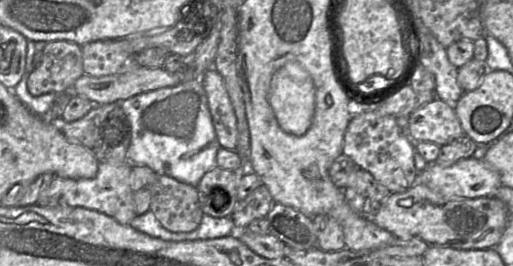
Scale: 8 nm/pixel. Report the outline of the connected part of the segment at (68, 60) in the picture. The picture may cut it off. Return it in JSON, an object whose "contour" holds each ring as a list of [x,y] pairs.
{"contour":[[[69,41],[48,42],[43,61],[27,80],[33,96],[72,92],[74,83],[84,75],[81,46]]]}

